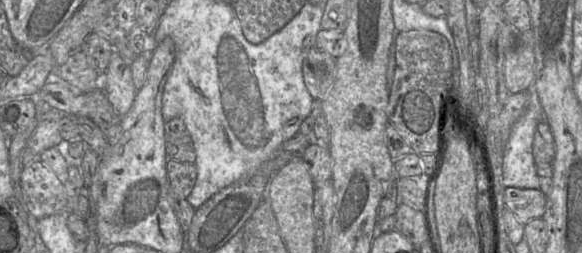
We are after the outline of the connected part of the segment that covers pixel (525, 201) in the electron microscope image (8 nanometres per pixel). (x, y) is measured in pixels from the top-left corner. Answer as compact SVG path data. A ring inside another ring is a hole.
M506 187L504 204L517 220L525 225L530 220L542 218L545 213L547 196L539 189Z

